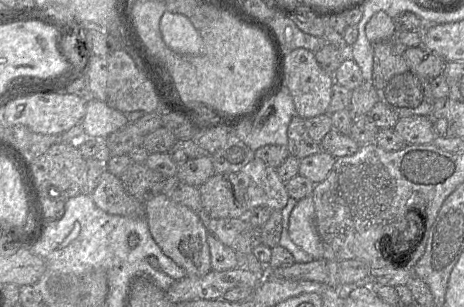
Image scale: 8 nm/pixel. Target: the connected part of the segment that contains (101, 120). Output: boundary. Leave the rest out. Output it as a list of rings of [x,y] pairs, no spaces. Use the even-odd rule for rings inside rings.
[[[89,98],[86,100],[86,113],[81,123],[85,137],[103,140],[129,122],[123,112],[100,100]]]

